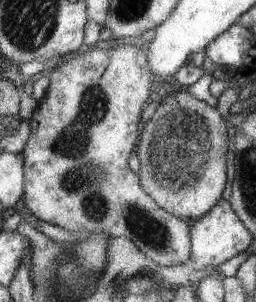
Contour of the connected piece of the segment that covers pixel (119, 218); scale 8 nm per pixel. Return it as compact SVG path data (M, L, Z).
M123 41L121 45L117 45L115 49L105 49L101 45L97 47L89 47L73 57L67 57L63 59L49 75L49 89L45 93L45 97L37 103L37 109L33 111L31 115L31 135L23 147L23 201L27 205L27 209L35 215L37 221L45 221L49 225L57 225L65 231L71 231L73 235L93 235L93 233L107 233L107 237L117 237L121 235L123 239L129 239L133 241L133 245L143 253L147 255L153 263L157 265L165 265L165 267L171 267L171 265L181 265L181 263L187 263L189 265L189 257L191 257L191 227L189 227L189 221L183 221L179 217L173 217L169 215L163 207L159 207L155 203L155 199L151 199L151 195L147 195L147 191L143 191L141 187L141 181L137 181L137 175L127 167L127 159L129 159L129 153L131 149L135 147L137 143L137 121L139 121L139 115L141 115L141 105L143 101L147 99L149 95L149 63L145 63L145 53L141 51L139 43L135 41Z

